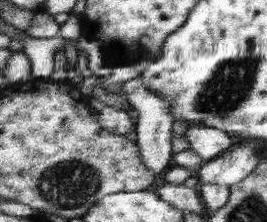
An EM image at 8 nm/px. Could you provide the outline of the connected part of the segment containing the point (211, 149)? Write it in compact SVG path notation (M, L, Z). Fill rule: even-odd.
M198 125L188 126L184 137L190 144L189 150L196 153L202 162L216 159L220 154L230 150L235 142L235 139L224 131Z

